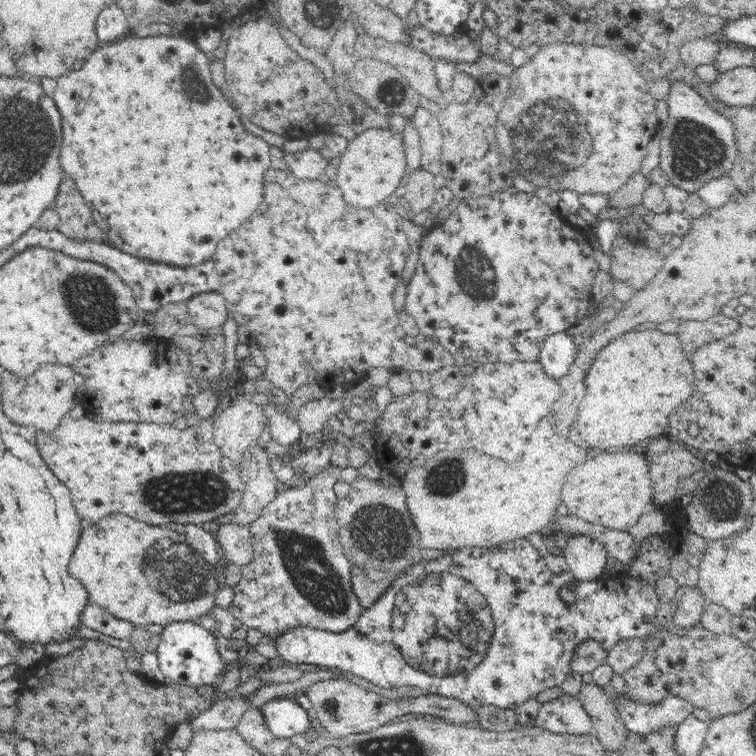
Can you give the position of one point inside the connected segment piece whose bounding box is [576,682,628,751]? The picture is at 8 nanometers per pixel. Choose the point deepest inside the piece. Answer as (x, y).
(610, 728)

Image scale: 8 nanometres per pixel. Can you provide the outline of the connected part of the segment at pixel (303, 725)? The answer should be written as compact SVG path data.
M274 699L260 708L270 732L278 738L290 738L312 726L307 711L289 699Z

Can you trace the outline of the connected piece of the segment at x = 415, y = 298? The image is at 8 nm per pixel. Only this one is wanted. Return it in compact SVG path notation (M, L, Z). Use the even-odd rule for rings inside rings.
M488 195L467 196L444 224L430 227L422 237L416 273L407 284L405 308L415 320L421 334L450 351L457 364L511 363L539 359L541 345L547 336L564 332L582 320L591 303L591 288L601 270L594 261L592 237L571 228L554 212L488 212ZM472 246L486 254L496 272L496 290L492 298L474 300L464 294L456 278L456 256L462 248ZM484 318L530 320L530 322L482 322Z

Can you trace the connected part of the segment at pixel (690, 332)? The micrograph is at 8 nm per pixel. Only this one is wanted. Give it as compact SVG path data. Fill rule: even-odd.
M718 313L706 320L690 320L678 324L678 338L682 342L682 348L698 350L698 346L706 346L708 342L720 340L737 330L739 325L737 317L729 318Z

